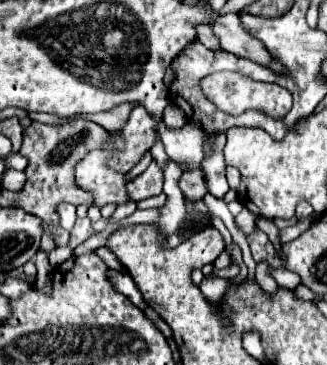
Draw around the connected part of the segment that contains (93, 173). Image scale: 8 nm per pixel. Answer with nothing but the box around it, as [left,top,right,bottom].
[76,150,132,204]

